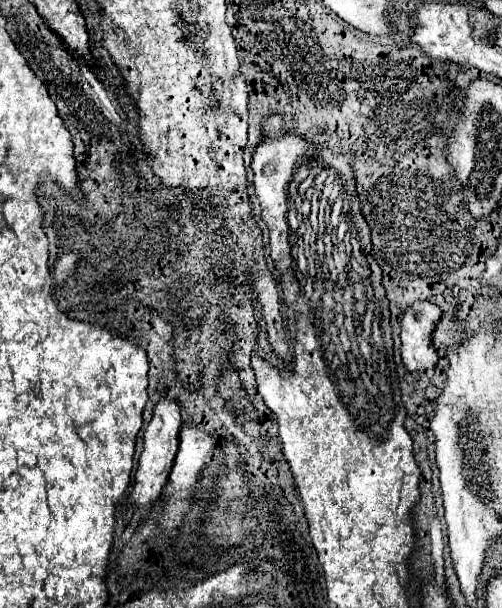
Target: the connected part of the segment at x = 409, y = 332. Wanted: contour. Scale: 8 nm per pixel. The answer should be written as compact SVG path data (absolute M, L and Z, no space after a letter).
M415 302L401 318L401 360L405 370L429 370L437 364L433 330L441 308L431 302Z

